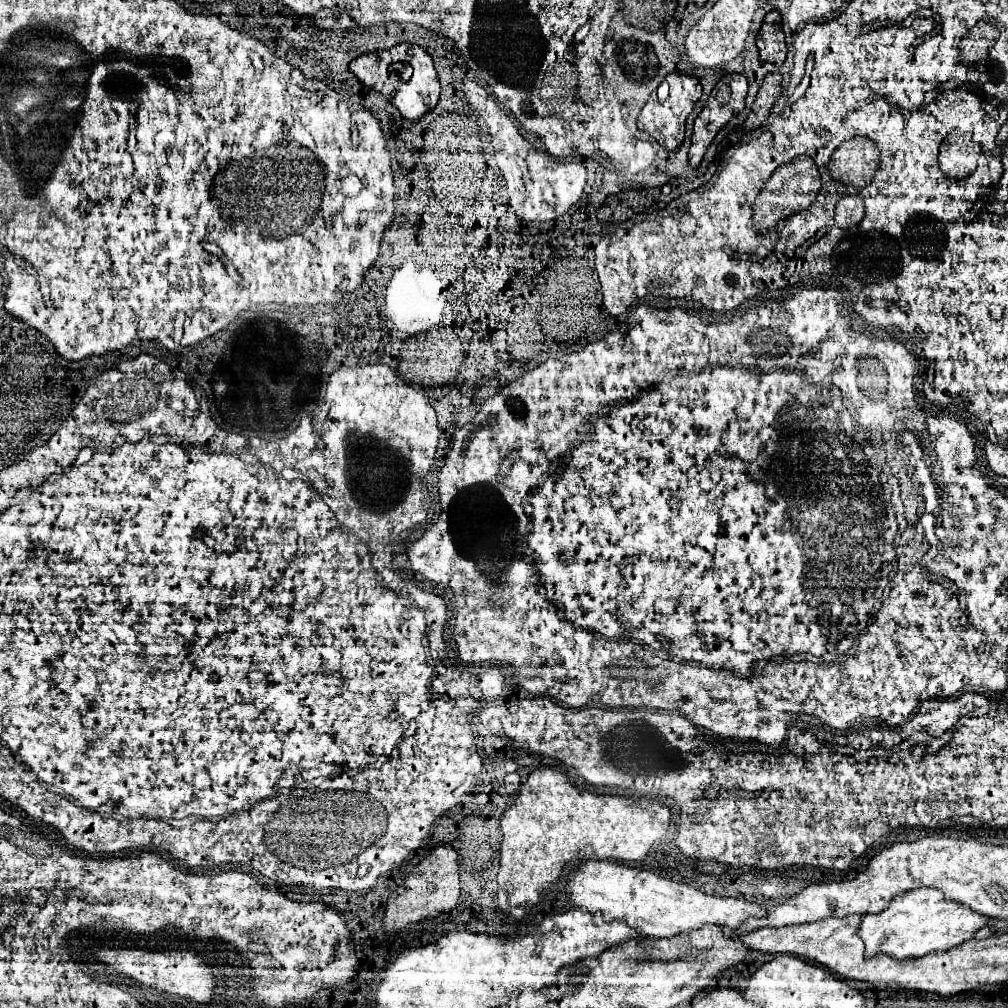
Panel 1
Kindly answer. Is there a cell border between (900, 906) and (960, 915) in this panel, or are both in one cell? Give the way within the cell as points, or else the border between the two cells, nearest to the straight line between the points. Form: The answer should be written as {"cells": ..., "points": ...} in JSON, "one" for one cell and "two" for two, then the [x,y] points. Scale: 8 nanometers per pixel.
{"cells":"one","points":[[930,918]]}

